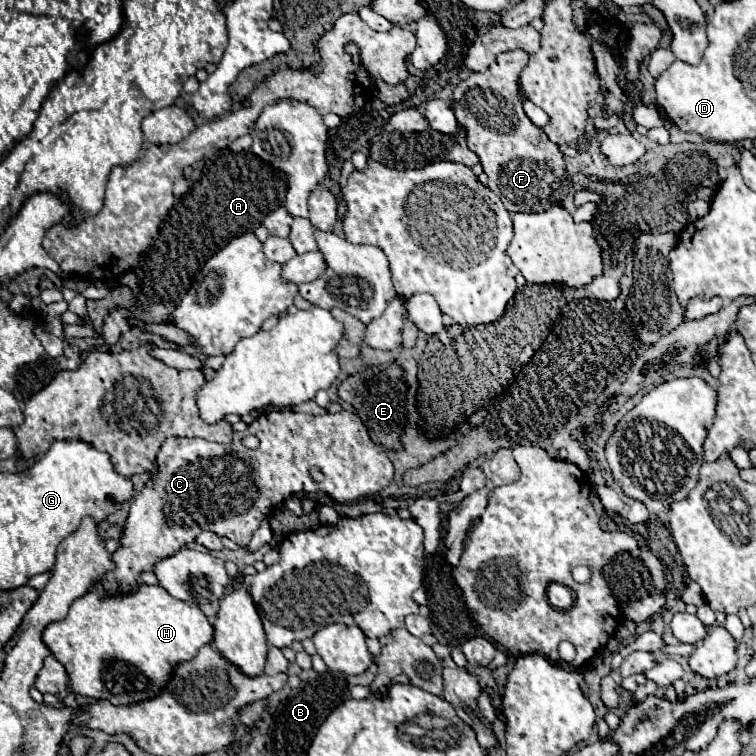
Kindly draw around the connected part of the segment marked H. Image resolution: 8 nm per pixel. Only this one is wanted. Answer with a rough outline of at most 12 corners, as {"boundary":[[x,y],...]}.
{"boundary":[[96,581],[42,641],[74,693],[128,705],[212,641],[160,585]]}

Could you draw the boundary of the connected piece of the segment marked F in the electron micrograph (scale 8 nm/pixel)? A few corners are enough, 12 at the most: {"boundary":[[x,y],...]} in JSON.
{"boundary":[[500,53],[454,89],[452,107],[508,211],[568,193],[564,155],[528,121]]}

